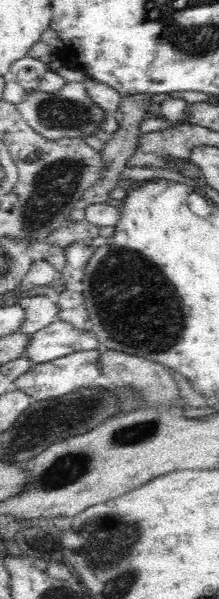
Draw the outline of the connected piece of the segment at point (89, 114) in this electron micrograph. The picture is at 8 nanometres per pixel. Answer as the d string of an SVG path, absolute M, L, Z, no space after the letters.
M66 82L60 91L46 93L38 89L27 93L26 99L17 106L24 121L36 133L46 140L54 141L62 138L85 139L88 135L98 135L106 112L92 103L88 97L84 82Z

